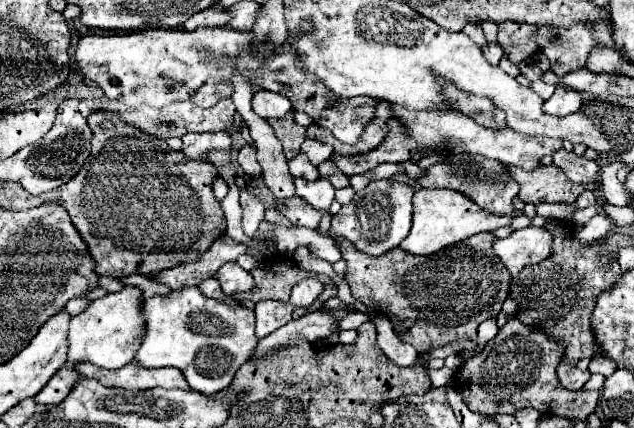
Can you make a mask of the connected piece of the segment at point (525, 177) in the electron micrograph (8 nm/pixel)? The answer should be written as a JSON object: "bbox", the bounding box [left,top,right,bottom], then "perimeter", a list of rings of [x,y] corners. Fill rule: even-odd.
{"bbox":[509,167,599,203],"perimeter":[[[509,167],[513,171],[513,179],[521,185],[521,199],[525,203],[573,203],[583,191],[595,191],[599,187],[599,179],[587,185],[577,185],[565,177],[565,173],[555,167],[537,167],[533,173],[521,171],[519,167]]]}

